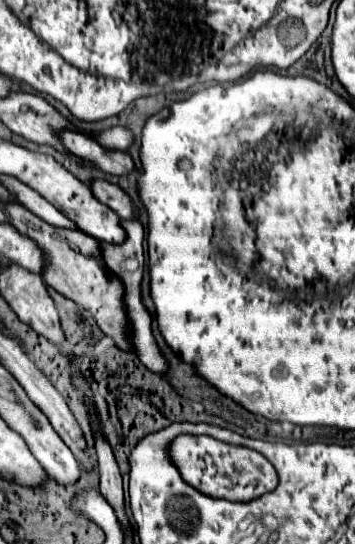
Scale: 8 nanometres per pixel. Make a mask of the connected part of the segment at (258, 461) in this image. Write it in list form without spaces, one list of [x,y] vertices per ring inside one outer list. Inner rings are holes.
[[[179,435],[171,445],[171,457],[173,457],[173,463],[177,463],[181,477],[191,487],[211,497],[221,497],[231,501],[251,501],[259,495],[273,491],[279,483],[275,467],[261,453],[247,447],[229,445],[229,443],[211,439],[207,435],[201,435],[201,437]]]

